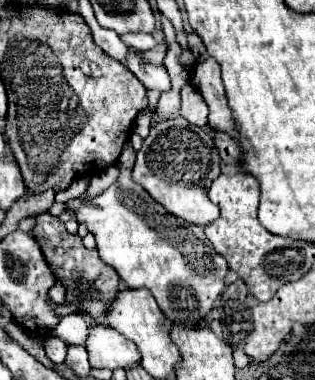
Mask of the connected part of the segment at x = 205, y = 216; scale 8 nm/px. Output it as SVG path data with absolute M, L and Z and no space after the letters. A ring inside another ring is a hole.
M161 16L165 40L169 42L169 52L165 56L165 68L171 76L171 90L161 94L157 114L165 116L155 128L151 128L149 136L143 140L143 148L137 154L135 166L133 166L133 180L139 182L159 204L163 204L173 216L179 216L187 222L207 226L215 218L219 218L219 208L207 198L207 190L211 182L221 174L219 168L219 154L213 144L213 138L199 126L187 124L187 120L181 120L179 112L179 90L189 80L189 74L179 64L181 48L175 40L175 30L171 22Z

